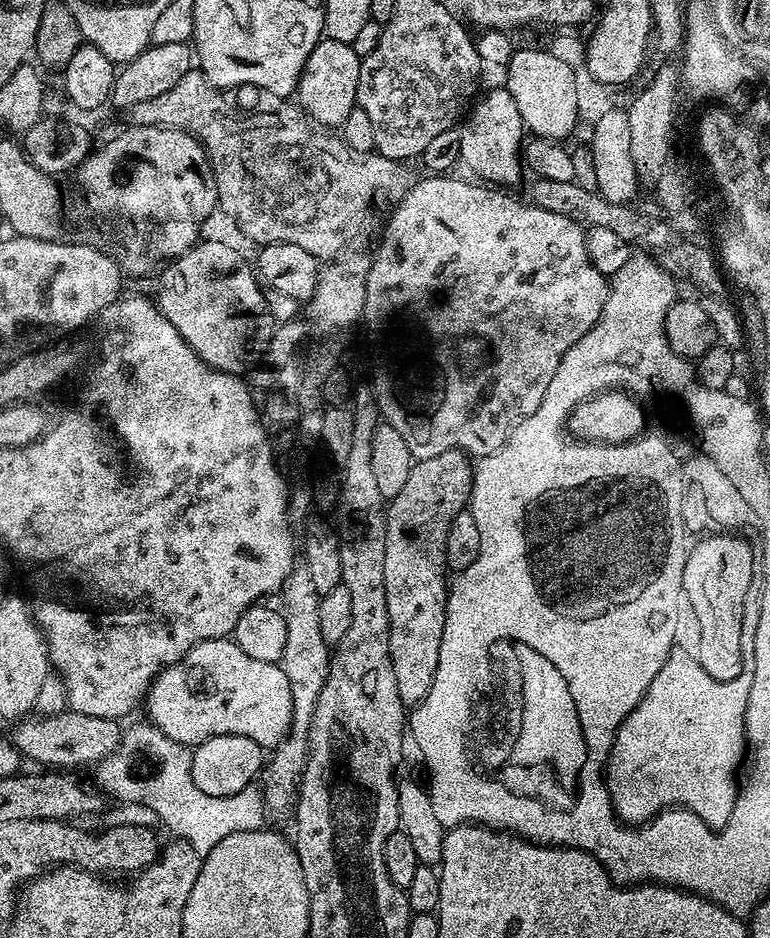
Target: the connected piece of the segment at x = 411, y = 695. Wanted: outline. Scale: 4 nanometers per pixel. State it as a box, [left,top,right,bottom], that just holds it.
[386,452,474,706]

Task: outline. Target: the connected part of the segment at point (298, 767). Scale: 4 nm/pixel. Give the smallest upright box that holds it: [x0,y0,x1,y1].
[262,566,330,812]

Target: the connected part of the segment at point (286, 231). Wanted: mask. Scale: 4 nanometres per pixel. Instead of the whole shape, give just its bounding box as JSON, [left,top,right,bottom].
[126,70,416,262]

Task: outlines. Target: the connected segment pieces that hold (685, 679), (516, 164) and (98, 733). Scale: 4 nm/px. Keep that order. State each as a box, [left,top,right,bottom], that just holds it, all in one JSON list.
[[606,650,752,829],[459,87,526,188],[12,710,122,770]]

